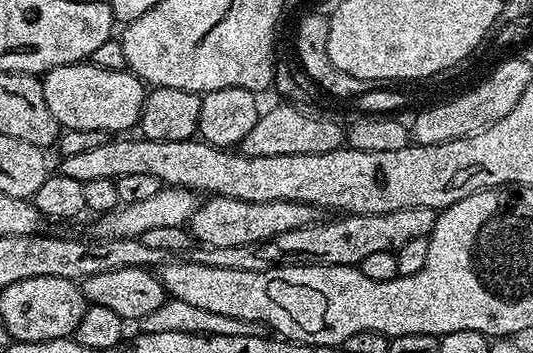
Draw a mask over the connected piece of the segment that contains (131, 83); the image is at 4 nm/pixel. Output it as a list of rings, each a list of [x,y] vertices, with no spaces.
[[[90,62],[66,64],[42,73],[45,106],[60,129],[101,130],[108,134],[127,134],[139,122],[145,85],[130,70],[105,70]]]

